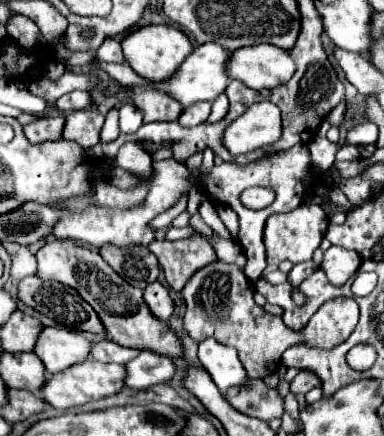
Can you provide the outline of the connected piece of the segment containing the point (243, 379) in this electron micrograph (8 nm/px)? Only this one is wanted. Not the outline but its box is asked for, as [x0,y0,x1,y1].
[199,339,249,395]

